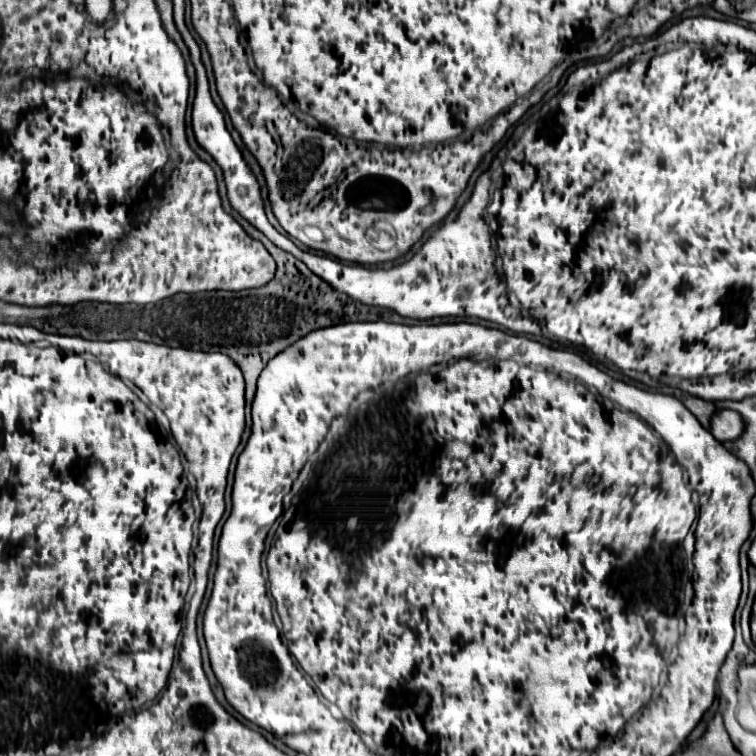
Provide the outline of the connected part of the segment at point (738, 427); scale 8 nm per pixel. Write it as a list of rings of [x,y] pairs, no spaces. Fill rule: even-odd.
[[[720,410],[712,416],[710,432],[716,436],[718,442],[736,440],[744,432],[744,420],[736,410]]]

